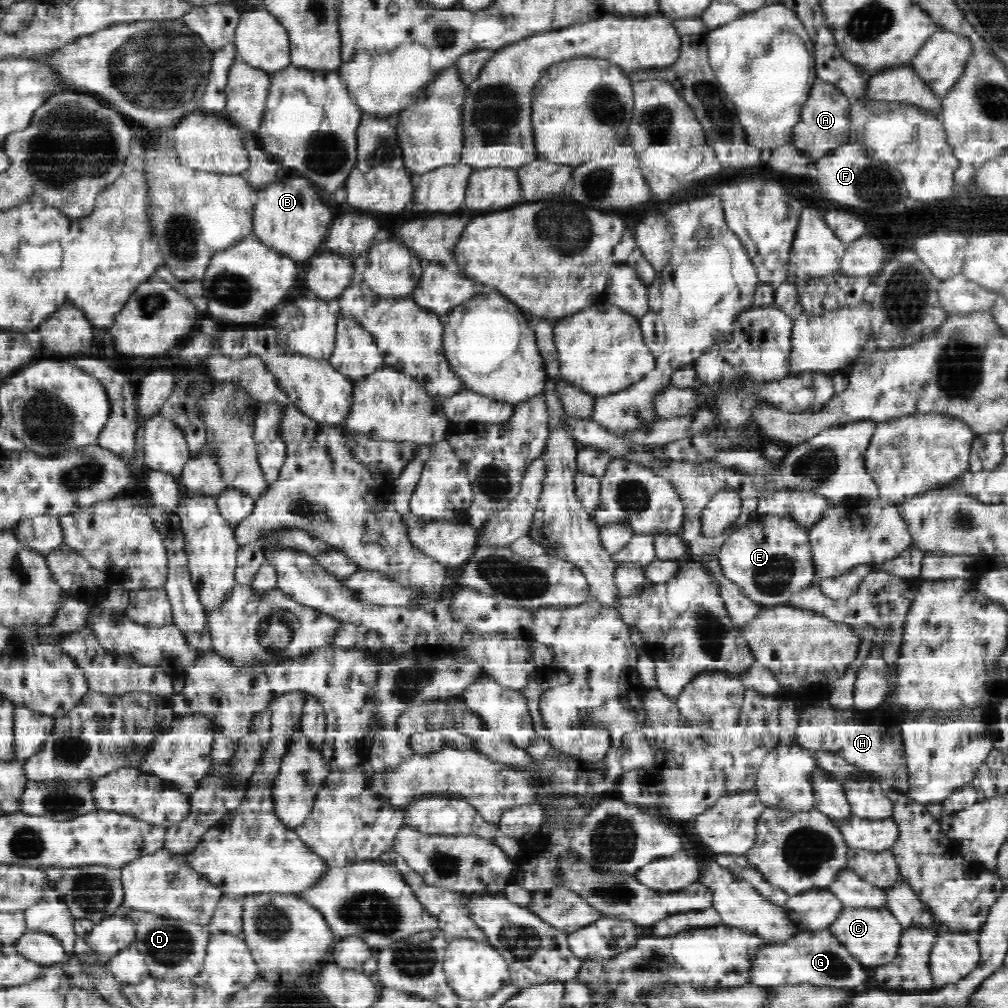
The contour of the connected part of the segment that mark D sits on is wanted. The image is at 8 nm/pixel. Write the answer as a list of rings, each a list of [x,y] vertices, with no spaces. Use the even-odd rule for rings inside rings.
[[[123,903],[124,917],[132,921],[135,930],[133,944],[143,953],[152,976],[190,978],[200,972],[207,955],[208,943],[215,932],[209,924],[194,924],[184,919],[160,916],[128,907]]]

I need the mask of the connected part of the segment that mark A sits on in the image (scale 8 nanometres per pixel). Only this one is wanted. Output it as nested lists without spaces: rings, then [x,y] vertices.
[[[821,78],[816,79],[804,103],[800,122],[794,127],[792,142],[810,158],[826,156],[830,150],[846,143],[850,136],[850,121],[854,120],[851,105],[851,101],[840,86]]]

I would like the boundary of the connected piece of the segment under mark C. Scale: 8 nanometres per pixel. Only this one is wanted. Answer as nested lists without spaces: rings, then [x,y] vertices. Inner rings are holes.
[[[885,905],[844,907],[836,914],[832,924],[826,928],[832,932],[832,936],[844,944],[844,948],[862,964],[866,966],[876,966],[876,964],[886,964],[896,956],[898,944],[904,927],[892,913],[892,910]]]

